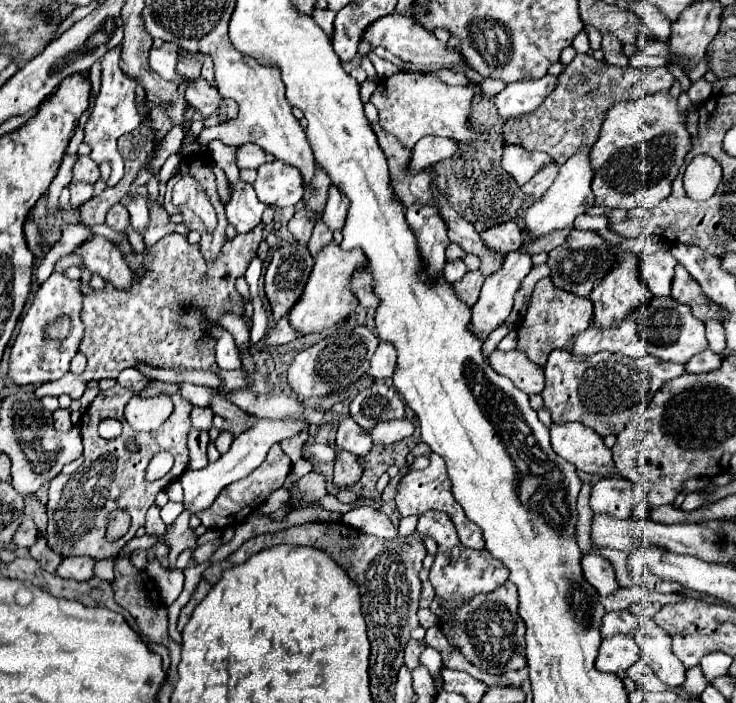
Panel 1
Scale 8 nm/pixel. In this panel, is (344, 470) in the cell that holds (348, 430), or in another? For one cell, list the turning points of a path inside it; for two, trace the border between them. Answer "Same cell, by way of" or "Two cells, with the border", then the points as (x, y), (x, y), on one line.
Two cells, with the border (335, 443), (337, 443), (337, 446), (339, 446), (341, 450), (351, 452), (351, 454), (354, 454), (356, 457), (358, 457)

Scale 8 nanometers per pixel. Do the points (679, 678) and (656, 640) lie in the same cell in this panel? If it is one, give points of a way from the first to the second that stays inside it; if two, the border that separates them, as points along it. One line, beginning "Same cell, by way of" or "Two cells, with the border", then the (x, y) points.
Same cell, by way of (664, 660)

